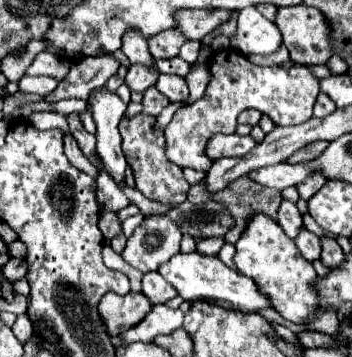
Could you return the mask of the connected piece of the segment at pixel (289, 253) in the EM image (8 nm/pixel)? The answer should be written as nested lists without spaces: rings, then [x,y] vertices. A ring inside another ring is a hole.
[[[253,214],[235,248],[237,270],[241,270],[241,274],[253,278],[259,284],[261,292],[271,298],[273,308],[285,320],[293,324],[303,324],[309,314],[319,306],[317,294],[311,288],[317,272],[313,270],[311,262],[301,256],[295,242],[281,230],[281,226],[273,218],[269,218],[267,214]]]

